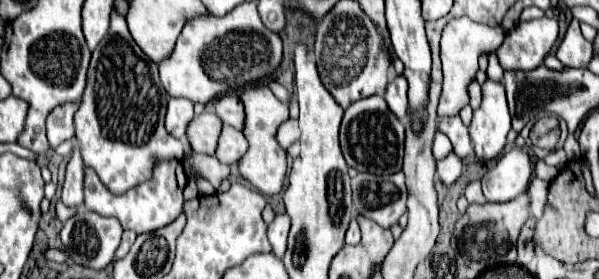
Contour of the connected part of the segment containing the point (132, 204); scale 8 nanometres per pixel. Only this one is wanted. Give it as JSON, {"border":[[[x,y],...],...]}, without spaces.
{"border":[[[158,160],[158,162],[154,162],[150,180],[146,180],[144,184],[138,184],[136,188],[132,188],[124,194],[112,194],[98,180],[98,174],[94,174],[94,170],[86,166],[84,168],[84,206],[96,214],[118,218],[126,230],[136,230],[136,234],[154,232],[154,230],[174,222],[176,216],[182,212],[184,198],[182,198],[180,178],[182,178],[182,182],[186,180],[184,168],[179,160]]]}

